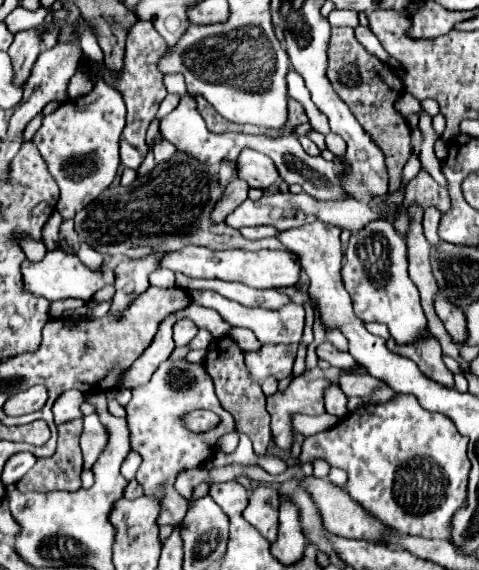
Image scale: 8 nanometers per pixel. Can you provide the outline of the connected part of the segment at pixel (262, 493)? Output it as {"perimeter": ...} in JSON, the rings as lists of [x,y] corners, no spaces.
{"perimeter":[[[256,488],[248,500],[244,510],[244,518],[270,542],[274,544],[278,538],[278,492],[274,488]]]}

